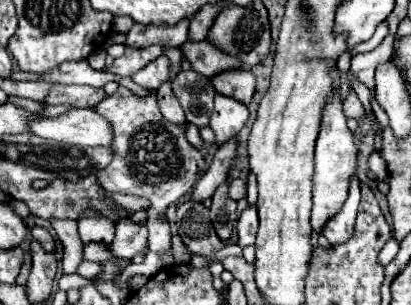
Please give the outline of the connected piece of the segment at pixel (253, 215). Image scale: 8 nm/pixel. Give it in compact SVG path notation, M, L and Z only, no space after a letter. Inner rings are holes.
M247 206L237 220L237 234L239 234L239 246L241 248L245 248L249 244L255 244L257 226L259 226L257 206Z

